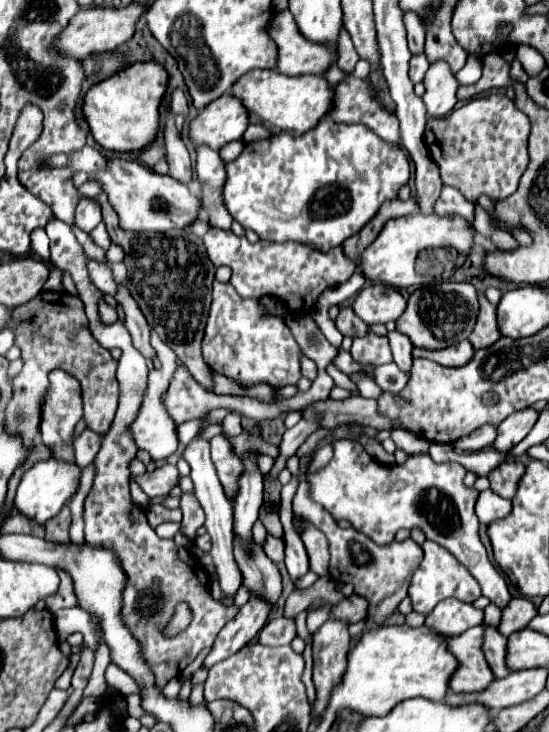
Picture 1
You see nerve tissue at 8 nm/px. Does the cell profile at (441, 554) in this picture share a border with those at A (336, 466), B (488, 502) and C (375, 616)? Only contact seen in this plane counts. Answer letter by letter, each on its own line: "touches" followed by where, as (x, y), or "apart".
A: touches (458, 562)
B: apart
C: touches (415, 570)

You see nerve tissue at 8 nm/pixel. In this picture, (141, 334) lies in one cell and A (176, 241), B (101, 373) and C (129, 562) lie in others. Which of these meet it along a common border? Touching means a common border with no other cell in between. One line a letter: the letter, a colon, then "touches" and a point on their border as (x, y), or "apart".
A: touches (138, 306)
B: apart
C: touches (132, 342)

